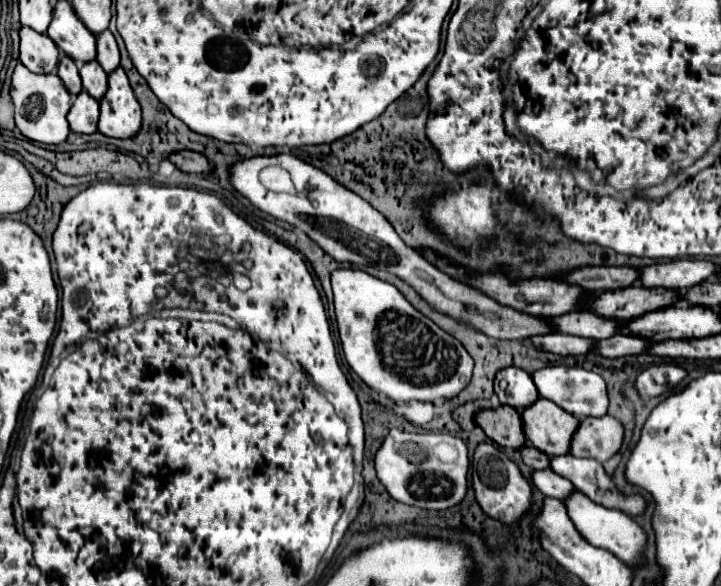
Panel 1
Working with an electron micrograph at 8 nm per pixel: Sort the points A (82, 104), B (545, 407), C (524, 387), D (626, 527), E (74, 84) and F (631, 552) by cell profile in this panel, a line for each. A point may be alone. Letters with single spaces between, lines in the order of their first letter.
A
B
C
D F
E

